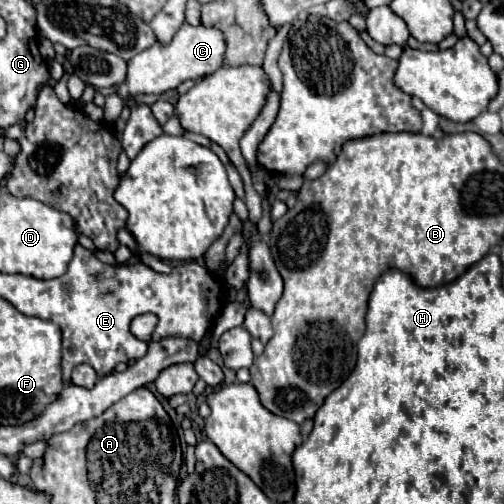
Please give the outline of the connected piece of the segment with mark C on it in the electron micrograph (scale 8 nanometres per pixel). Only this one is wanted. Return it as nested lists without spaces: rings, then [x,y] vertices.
[[[183,23],[183,27],[175,33],[173,41],[169,45],[155,43],[147,51],[135,55],[127,63],[127,79],[119,87],[121,97],[133,97],[139,93],[165,93],[169,89],[177,89],[179,83],[193,79],[199,81],[205,75],[211,75],[217,71],[225,61],[225,37],[217,27],[205,27],[205,25],[189,25]]]

